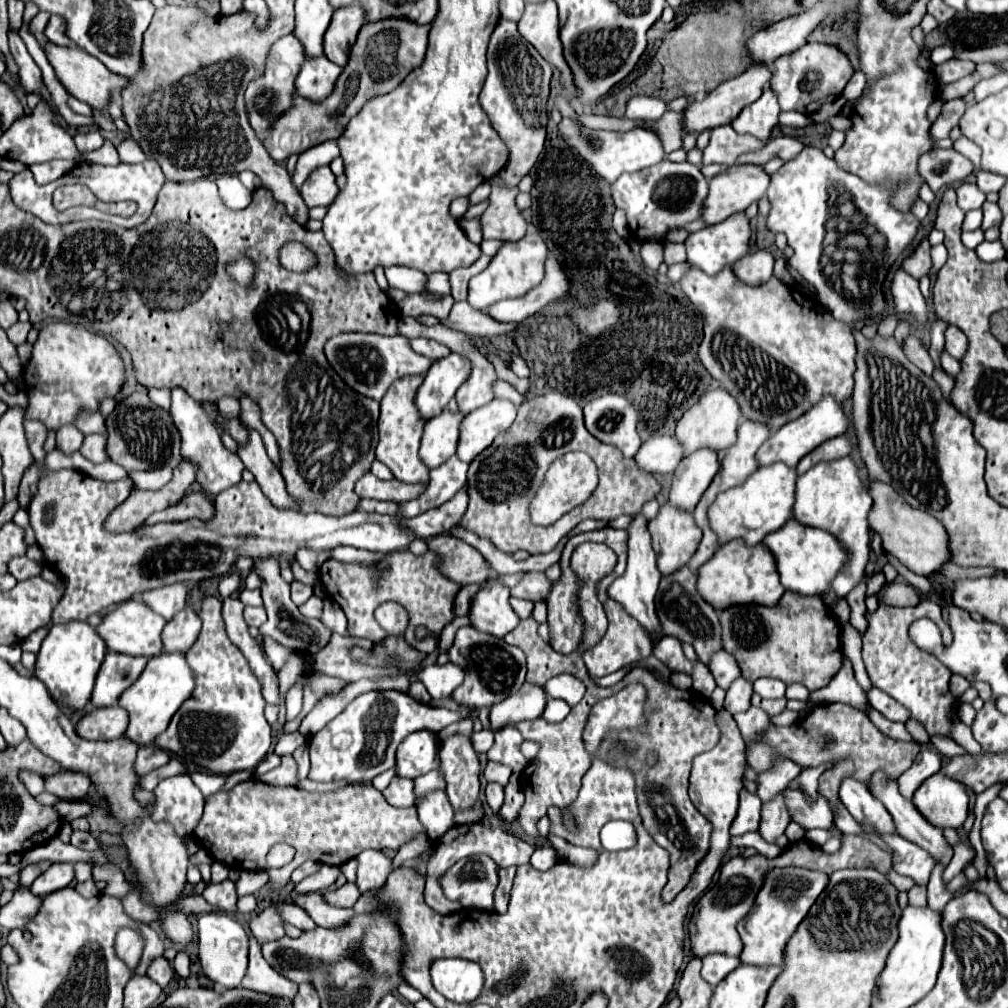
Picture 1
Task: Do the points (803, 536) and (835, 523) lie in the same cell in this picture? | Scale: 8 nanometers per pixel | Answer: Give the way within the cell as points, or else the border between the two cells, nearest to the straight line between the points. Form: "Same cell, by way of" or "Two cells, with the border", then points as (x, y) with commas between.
Two cells, with the border (795, 520), (803, 525), (818, 527), (832, 533), (851, 550), (850, 561), (839, 574), (836, 574), (832, 589)

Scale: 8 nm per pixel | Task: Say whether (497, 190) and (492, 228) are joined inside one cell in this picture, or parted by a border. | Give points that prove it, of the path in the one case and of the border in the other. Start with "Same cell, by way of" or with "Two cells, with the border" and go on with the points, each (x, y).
Same cell, by way of (502, 209)

